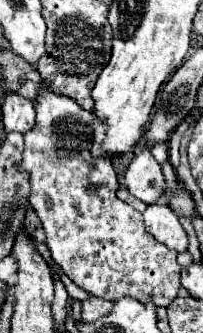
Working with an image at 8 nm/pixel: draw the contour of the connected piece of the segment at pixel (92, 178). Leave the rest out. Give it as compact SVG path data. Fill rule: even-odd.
M40 83L36 93L36 125L24 133L26 149L22 167L30 175L30 205L38 213L44 231L46 245L52 253L52 259L62 267L62 271L84 291L106 301L118 301L124 295L136 297L140 301L152 299L158 307L168 307L178 295L180 285L180 267L176 263L176 251L164 247L156 241L142 223L142 215L124 205L118 197L118 175L108 157L92 157L90 149L94 143L92 121L96 119L94 111L82 109L74 99L50 89L48 83Z

